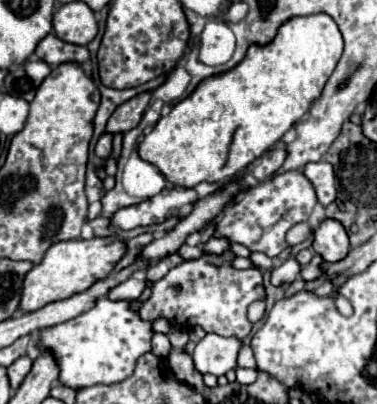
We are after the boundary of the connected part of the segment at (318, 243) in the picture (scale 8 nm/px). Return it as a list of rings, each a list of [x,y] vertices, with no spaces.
[[[336,219],[320,221],[320,225],[314,229],[312,247],[324,261],[328,261],[328,263],[340,261],[340,257],[346,257],[346,253],[350,249],[346,229]]]

